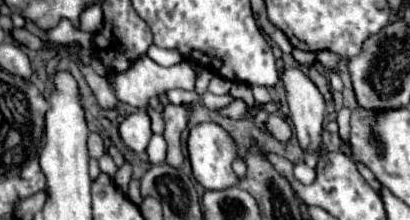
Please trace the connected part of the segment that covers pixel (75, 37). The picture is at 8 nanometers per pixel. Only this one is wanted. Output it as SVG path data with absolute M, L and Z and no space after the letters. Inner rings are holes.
M62 18L62 22L58 22L54 28L44 32L48 36L48 42L54 46L60 44L68 44L68 42L80 42L84 48L92 46L92 34L84 34L82 30L78 30L70 20Z

